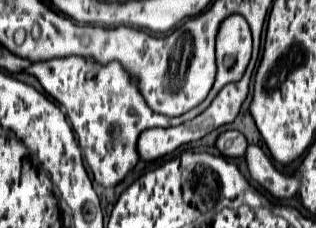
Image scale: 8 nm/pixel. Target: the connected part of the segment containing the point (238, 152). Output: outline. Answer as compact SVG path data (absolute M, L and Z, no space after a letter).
M224 131L218 135L216 139L216 149L224 155L224 157L242 157L246 151L246 139L240 131Z

